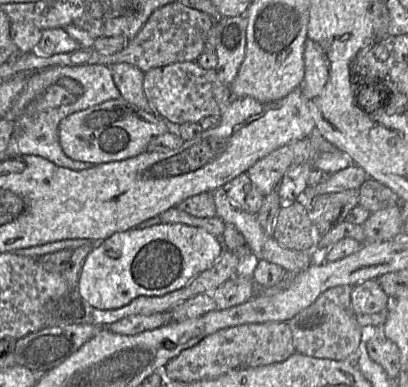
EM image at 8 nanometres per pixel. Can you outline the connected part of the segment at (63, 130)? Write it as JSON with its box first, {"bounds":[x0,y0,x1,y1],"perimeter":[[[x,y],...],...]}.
{"bounds":[58,98,172,165],"perimeter":[[[120,98],[66,116],[59,123],[58,134],[61,148],[69,158],[98,165],[137,156],[147,151],[152,138],[172,129],[158,115],[148,113]]]}

